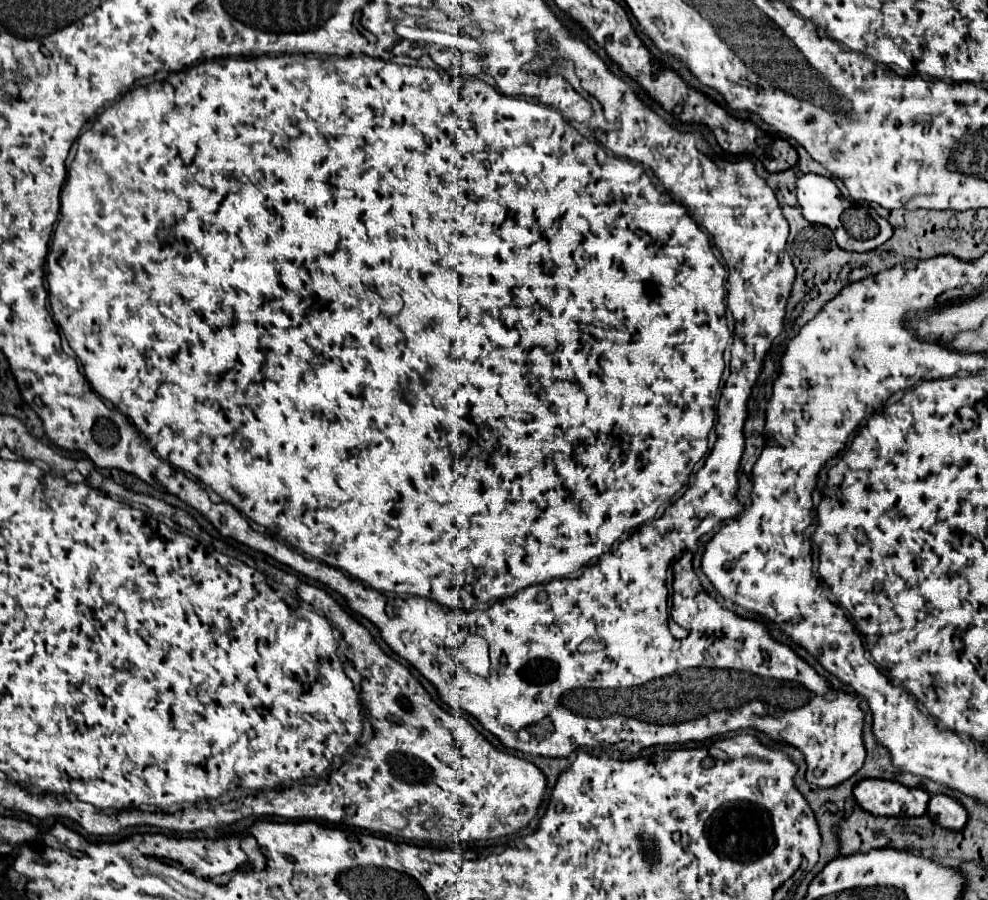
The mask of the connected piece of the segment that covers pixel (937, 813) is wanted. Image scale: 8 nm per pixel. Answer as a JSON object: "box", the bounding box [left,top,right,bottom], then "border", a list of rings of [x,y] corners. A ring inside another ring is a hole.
{"box":[928,796,968,830],"border":[[[932,796],[928,802],[928,814],[934,822],[950,830],[962,830],[968,822],[966,808],[950,796]]]}

